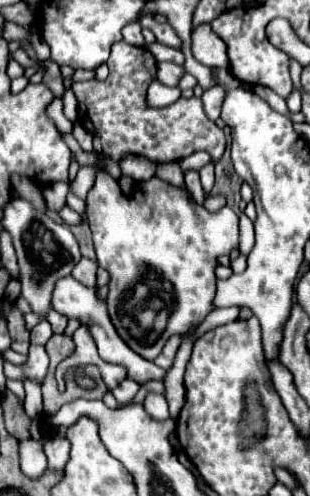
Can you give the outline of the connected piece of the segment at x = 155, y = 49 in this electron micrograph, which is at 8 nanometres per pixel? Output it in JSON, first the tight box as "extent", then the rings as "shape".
{"extent":[148,45,184,66],"shape":[[[153,45],[148,46],[148,50],[154,54],[154,58],[158,62],[174,62],[178,66],[184,64],[184,54],[182,50],[176,50],[176,48],[171,48],[165,45]]]}

